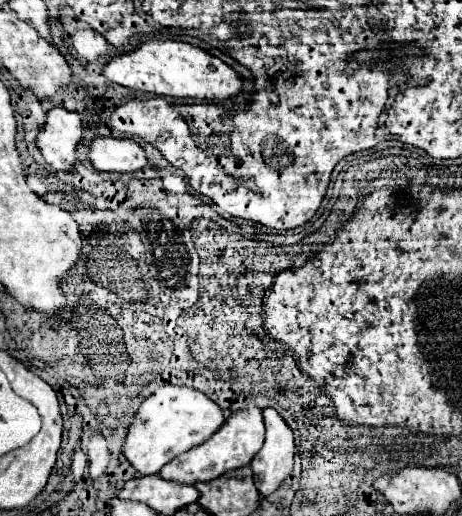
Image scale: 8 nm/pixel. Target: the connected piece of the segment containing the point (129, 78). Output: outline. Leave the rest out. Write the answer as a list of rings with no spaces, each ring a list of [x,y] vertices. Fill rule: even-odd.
[[[145,41],[131,53],[115,55],[107,61],[103,75],[117,85],[149,91],[163,97],[189,97],[221,101],[235,97],[241,91],[243,81],[239,75],[211,53],[181,41]]]

